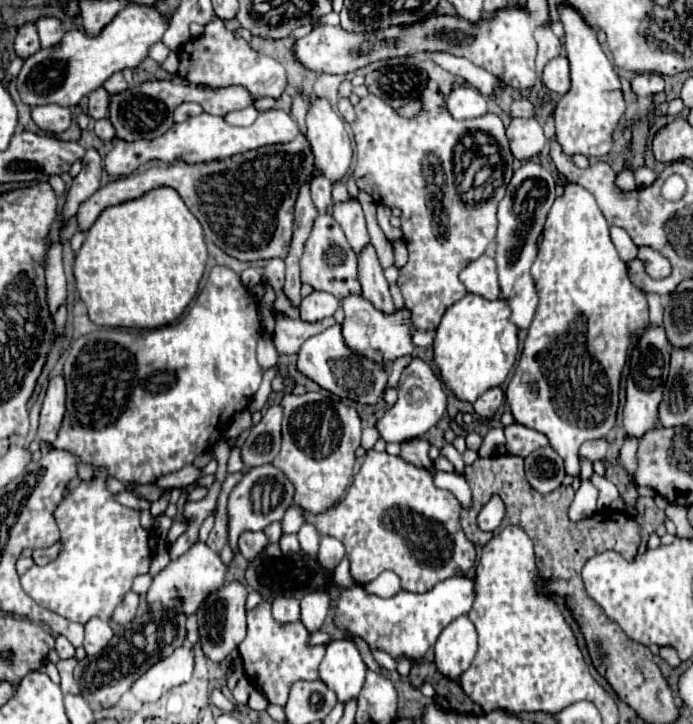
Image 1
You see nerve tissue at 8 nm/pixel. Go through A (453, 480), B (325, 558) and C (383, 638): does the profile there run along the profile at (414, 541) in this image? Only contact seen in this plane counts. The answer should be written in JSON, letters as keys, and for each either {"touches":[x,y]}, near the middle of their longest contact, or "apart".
{"A":{"touches":[446,489]},"B":{"touches":[338,539]},"C":{"touches":[435,585]}}

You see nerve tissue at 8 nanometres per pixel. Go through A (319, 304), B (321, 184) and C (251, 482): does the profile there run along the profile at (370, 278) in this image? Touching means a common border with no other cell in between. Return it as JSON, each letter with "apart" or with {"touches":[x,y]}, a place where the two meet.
{"A":"apart","B":"apart","C":"apart"}

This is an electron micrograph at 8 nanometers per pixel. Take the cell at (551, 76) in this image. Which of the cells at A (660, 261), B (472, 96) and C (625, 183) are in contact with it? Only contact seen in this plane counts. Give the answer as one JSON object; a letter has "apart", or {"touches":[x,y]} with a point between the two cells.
{"A":"apart","B":"apart","C":"apart"}

